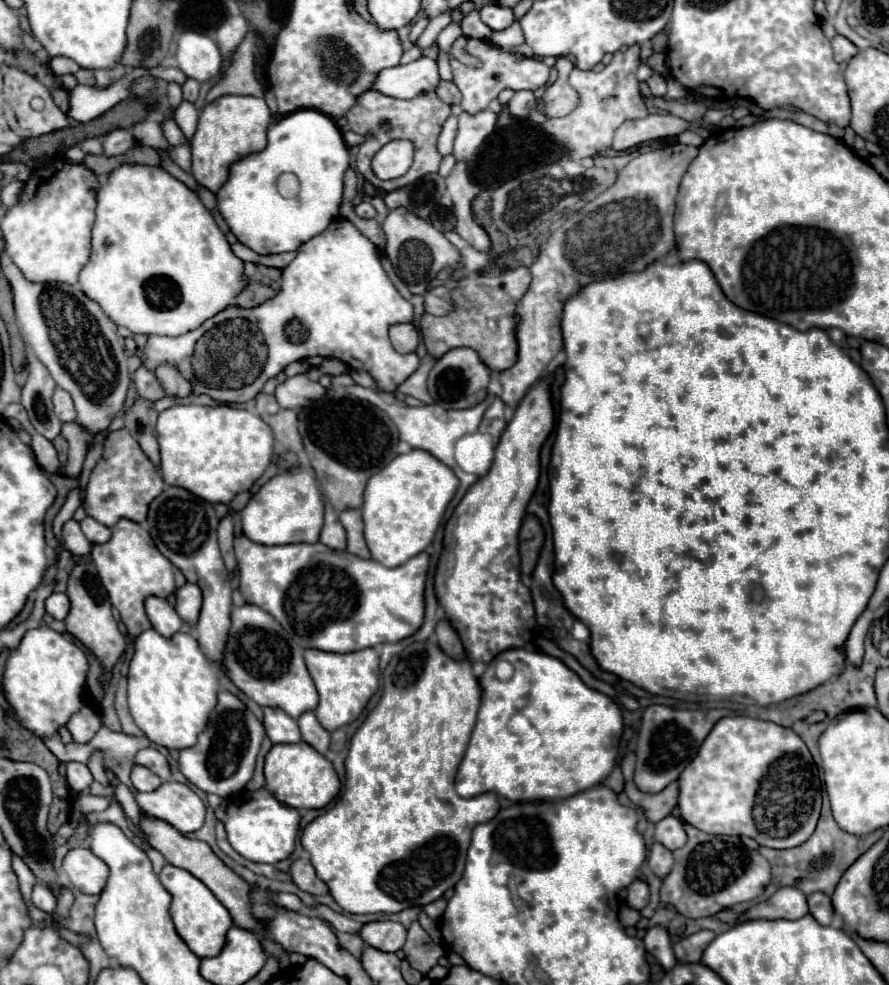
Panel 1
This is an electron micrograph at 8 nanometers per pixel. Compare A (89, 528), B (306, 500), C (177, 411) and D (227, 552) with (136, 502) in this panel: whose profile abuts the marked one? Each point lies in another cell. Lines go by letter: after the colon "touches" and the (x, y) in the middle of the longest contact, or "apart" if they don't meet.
A: touches (99, 522)
B: apart
C: touches (161, 477)
D: apart

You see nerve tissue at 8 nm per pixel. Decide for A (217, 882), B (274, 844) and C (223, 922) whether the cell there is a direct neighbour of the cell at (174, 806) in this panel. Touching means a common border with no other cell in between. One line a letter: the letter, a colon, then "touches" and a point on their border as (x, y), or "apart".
A: touches (166, 822)
B: apart
C: apart

